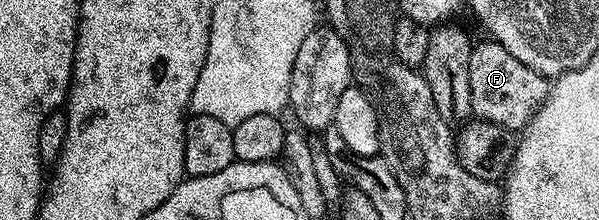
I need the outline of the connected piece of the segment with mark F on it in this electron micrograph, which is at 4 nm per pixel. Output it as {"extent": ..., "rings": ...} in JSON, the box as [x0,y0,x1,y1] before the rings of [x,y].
{"extent":[470,39,549,130],"rings":[[[485,39],[485,44],[477,43],[470,54],[470,98],[472,99],[472,116],[485,120],[487,124],[496,124],[505,130],[523,130],[532,121],[532,116],[544,104],[548,97],[549,81],[530,66],[518,62],[514,54],[510,54],[495,40]]]}

